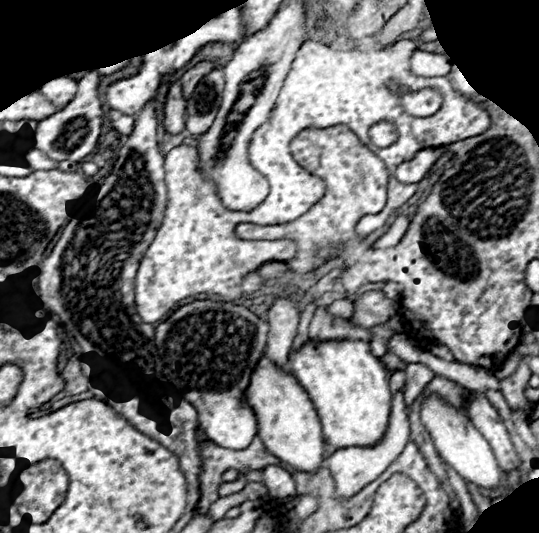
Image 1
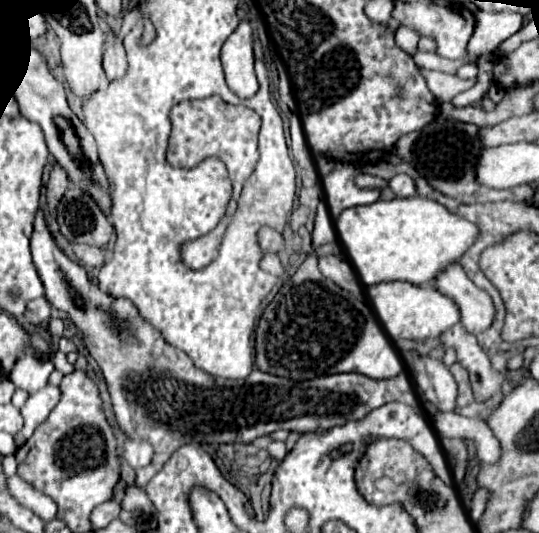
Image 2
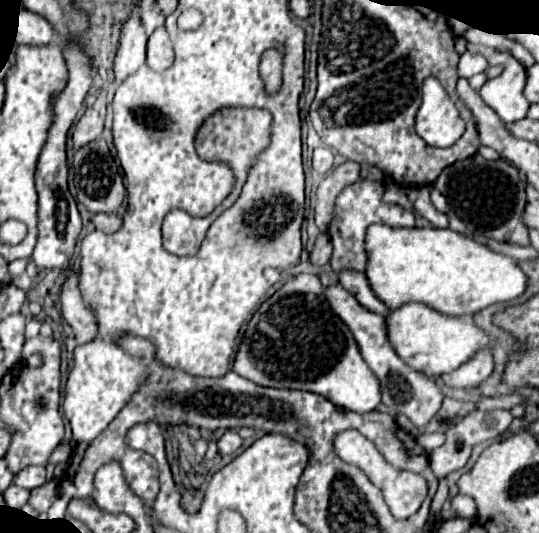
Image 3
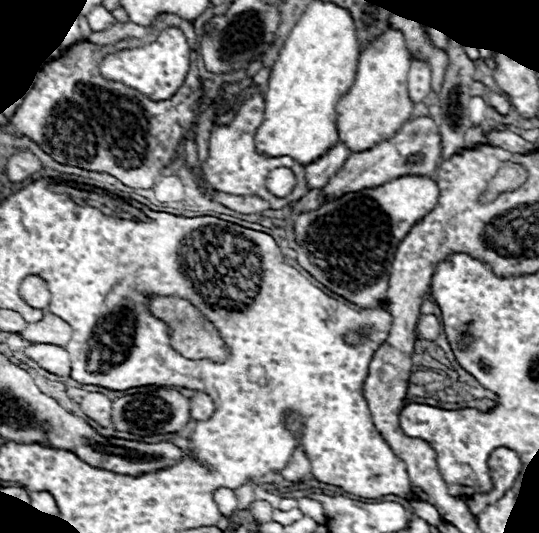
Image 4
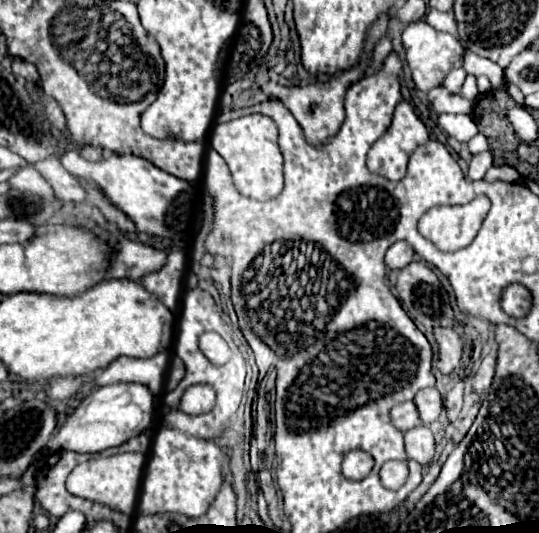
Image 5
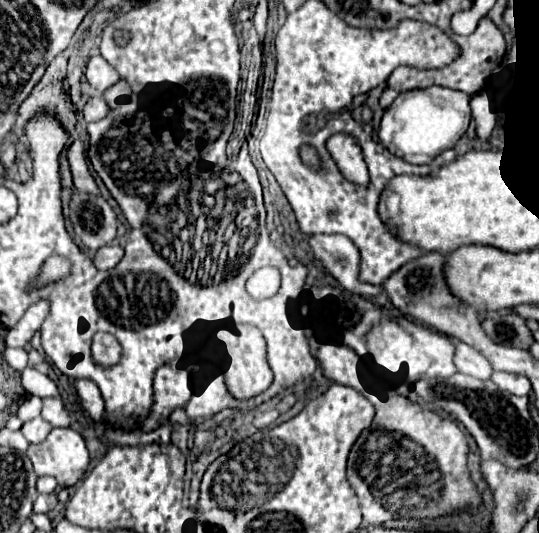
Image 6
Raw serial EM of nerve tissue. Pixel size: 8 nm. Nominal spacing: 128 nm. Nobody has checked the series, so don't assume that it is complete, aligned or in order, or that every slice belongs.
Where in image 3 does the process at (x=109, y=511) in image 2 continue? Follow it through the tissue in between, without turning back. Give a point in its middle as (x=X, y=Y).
(x=30, y=477)

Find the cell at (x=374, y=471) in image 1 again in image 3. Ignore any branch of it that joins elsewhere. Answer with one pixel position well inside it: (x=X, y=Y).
(x=481, y=368)

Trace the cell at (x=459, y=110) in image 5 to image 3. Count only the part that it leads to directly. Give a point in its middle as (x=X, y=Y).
(x=11, y=331)

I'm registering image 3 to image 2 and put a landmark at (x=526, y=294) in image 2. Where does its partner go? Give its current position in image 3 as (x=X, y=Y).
(x=521, y=350)

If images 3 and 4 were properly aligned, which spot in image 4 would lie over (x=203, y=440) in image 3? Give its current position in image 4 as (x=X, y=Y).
(x=428, y=365)

